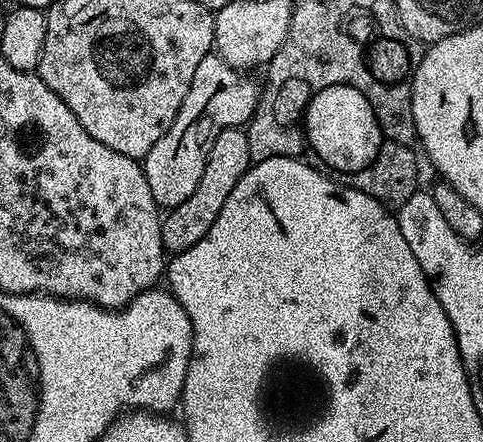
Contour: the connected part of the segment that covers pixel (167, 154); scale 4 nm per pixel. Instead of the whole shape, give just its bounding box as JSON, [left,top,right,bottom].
[141,53,260,209]

